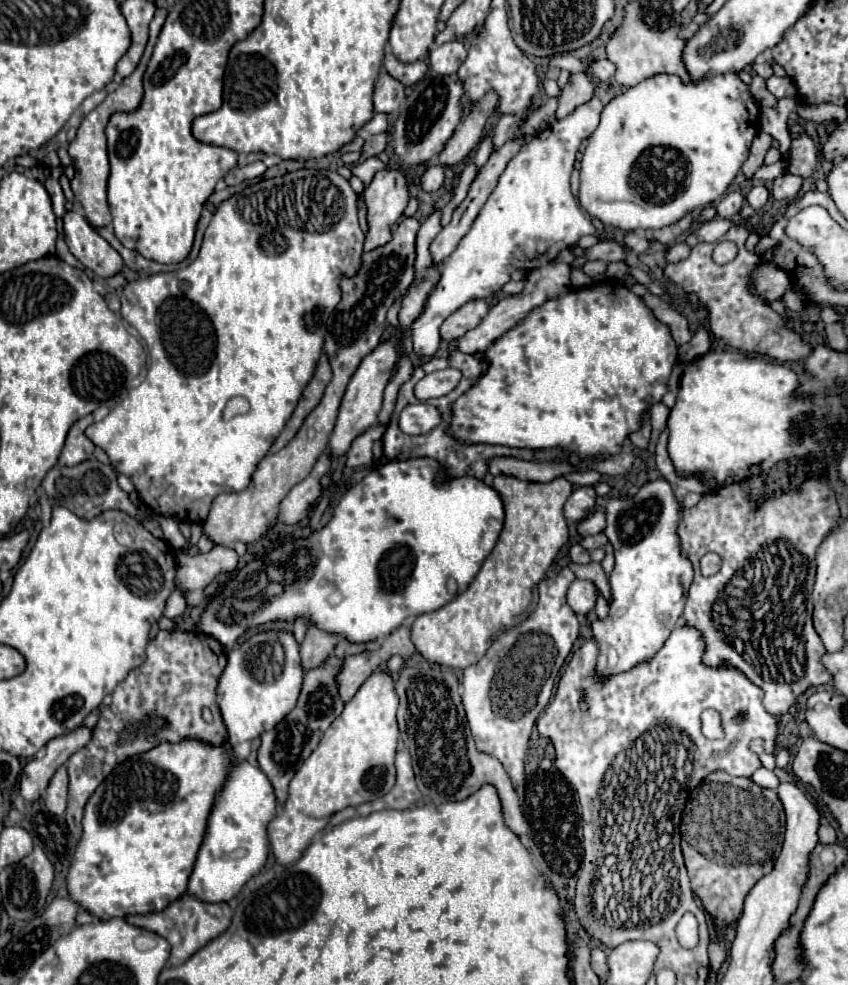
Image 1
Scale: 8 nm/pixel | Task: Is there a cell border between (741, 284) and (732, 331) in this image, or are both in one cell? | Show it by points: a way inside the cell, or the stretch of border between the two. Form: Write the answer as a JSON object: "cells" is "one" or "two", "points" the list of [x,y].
{"cells":"one","points":[[725,308]]}

